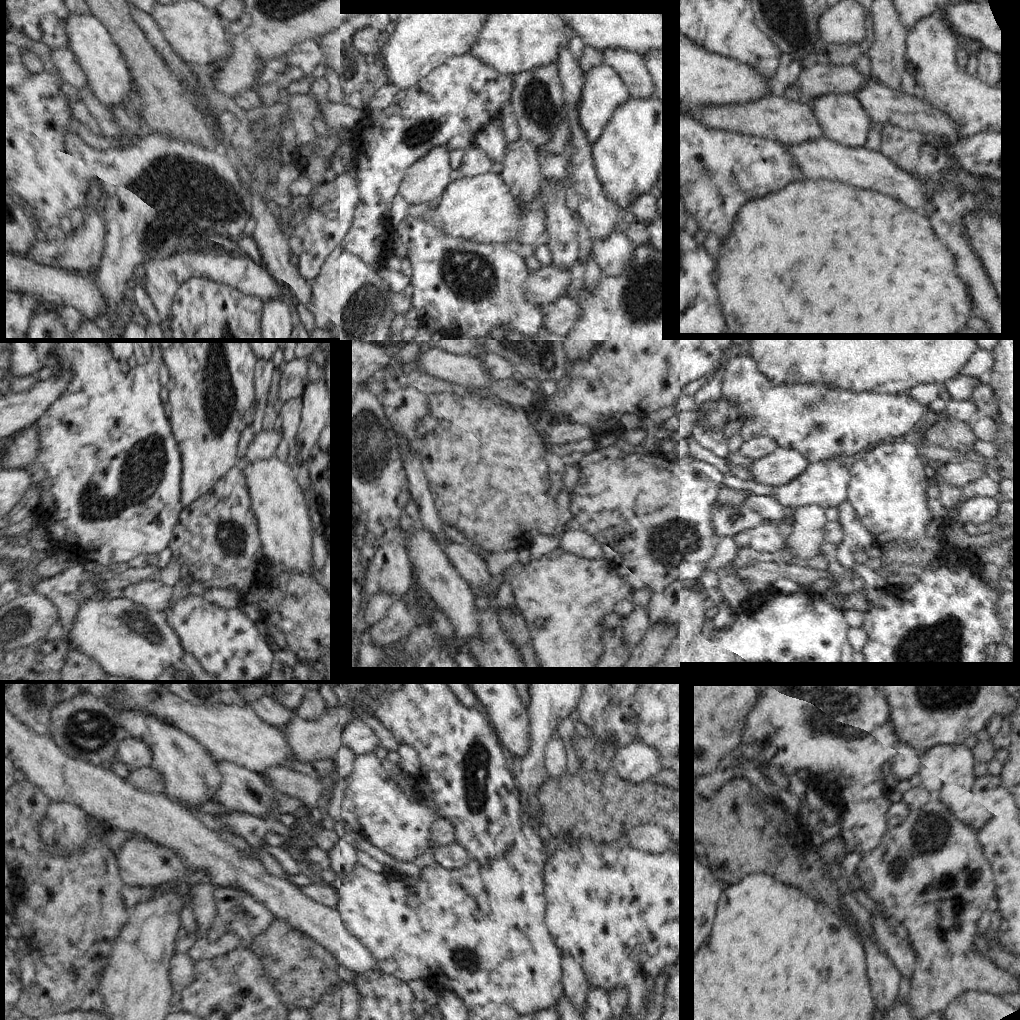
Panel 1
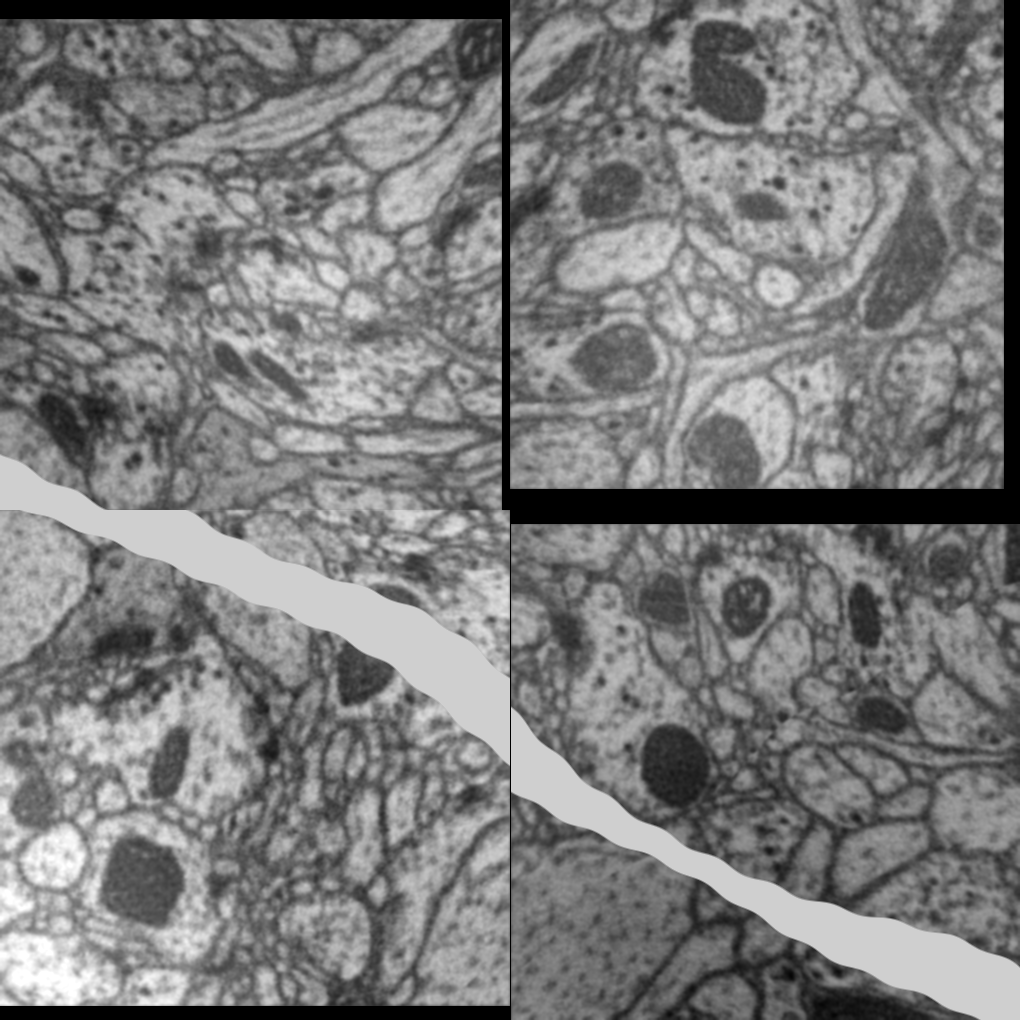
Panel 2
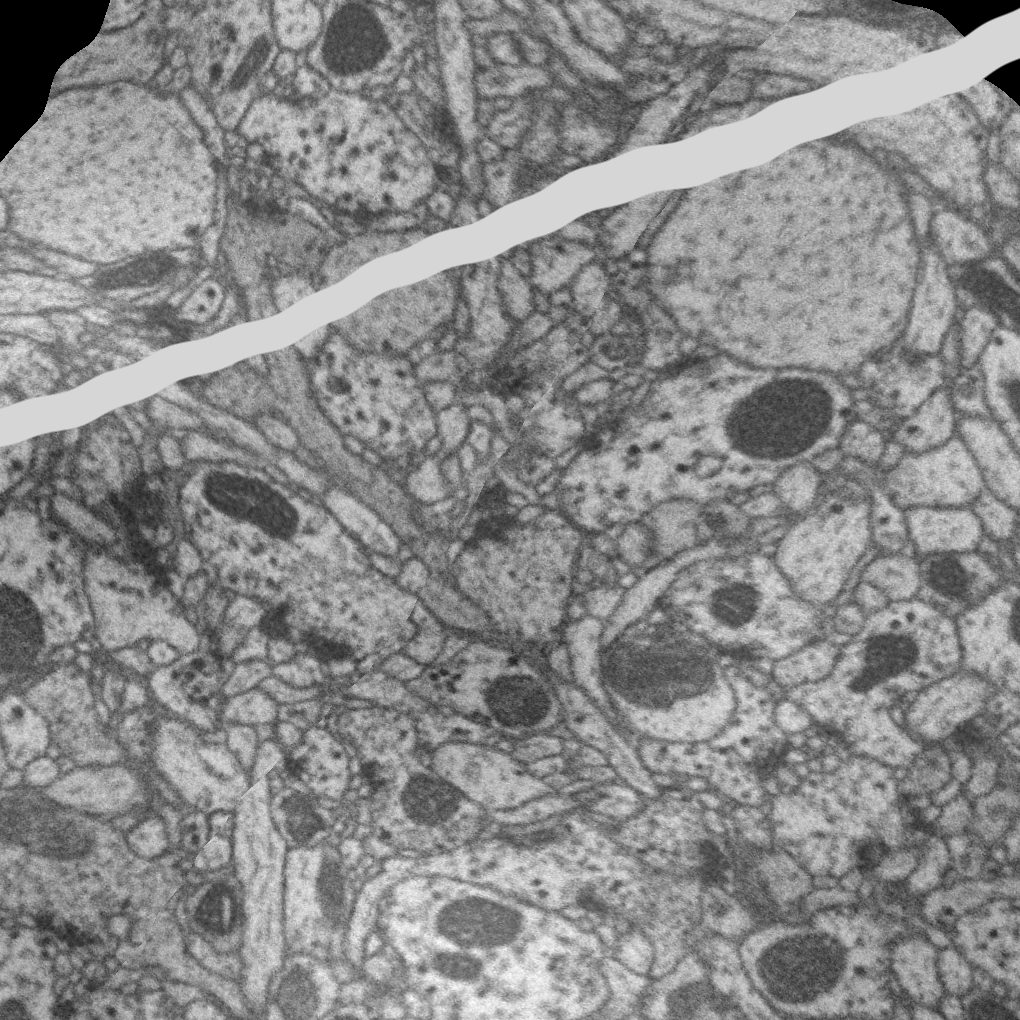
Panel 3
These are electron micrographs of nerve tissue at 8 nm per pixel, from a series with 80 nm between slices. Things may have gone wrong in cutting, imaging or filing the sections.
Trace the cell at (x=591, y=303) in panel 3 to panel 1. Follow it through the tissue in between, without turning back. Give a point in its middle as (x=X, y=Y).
(x=785, y=464)

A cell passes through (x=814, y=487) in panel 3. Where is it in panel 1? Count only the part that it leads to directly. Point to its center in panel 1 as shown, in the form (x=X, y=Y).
(x=617, y=253)

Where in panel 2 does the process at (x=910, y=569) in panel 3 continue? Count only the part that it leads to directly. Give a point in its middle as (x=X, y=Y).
(x=817, y=693)

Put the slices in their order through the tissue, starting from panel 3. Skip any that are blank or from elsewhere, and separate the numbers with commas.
3, 2, 1

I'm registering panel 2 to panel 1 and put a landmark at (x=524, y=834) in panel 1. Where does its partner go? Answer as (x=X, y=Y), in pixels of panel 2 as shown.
(x=224, y=379)

